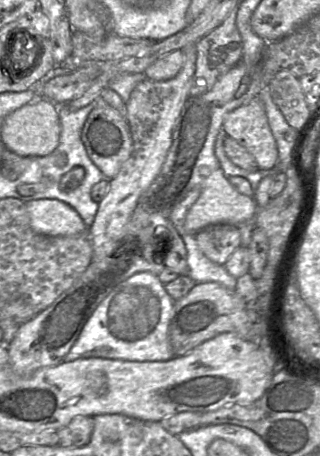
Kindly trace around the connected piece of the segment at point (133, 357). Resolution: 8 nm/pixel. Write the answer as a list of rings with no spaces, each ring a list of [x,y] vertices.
[[[138,272],[118,284],[97,306],[63,361],[108,358],[131,361],[166,361],[175,357],[169,328],[174,300],[158,276]]]

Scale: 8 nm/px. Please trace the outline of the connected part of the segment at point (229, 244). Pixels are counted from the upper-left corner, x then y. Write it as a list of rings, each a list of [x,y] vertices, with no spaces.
[[[231,224],[210,225],[195,236],[202,253],[211,261],[224,266],[242,242],[239,226]]]

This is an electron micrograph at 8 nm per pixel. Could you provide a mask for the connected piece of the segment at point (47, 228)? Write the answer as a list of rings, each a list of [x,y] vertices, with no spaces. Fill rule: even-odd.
[[[55,199],[26,203],[32,229],[52,237],[73,236],[87,231],[81,216],[70,205]]]

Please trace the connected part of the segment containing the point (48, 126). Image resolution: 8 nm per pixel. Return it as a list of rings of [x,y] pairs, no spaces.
[[[42,99],[24,105],[5,118],[1,128],[1,141],[7,150],[21,157],[44,157],[55,151],[60,134],[61,124],[57,105]]]

